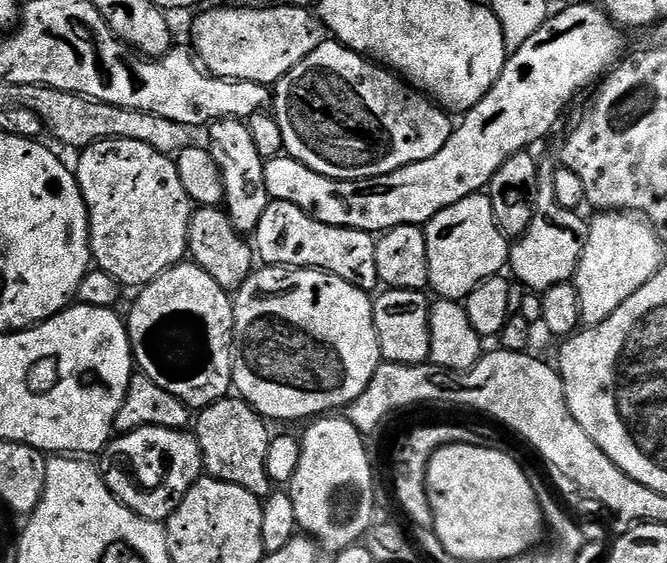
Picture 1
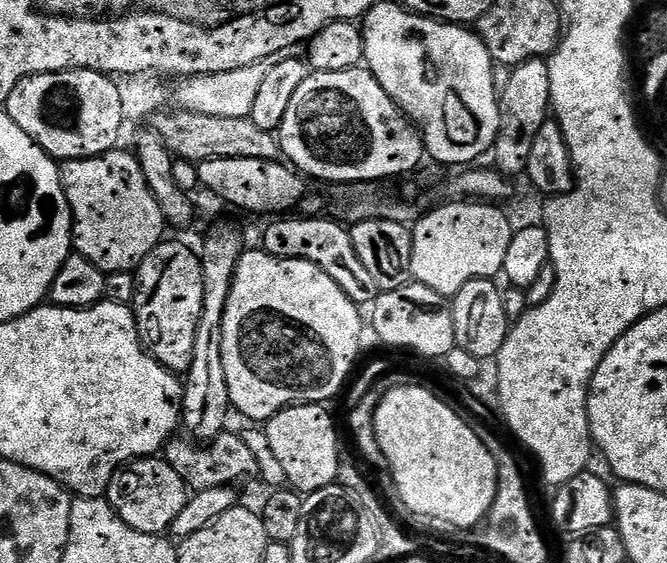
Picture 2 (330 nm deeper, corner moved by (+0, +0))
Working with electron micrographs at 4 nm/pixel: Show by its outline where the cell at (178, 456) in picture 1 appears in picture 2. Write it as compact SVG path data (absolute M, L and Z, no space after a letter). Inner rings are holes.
M145 456L137 458L116 469L108 480L106 499L108 505L134 530L142 534L159 536L172 527L174 518L182 514L190 495L188 483L162 458Z

